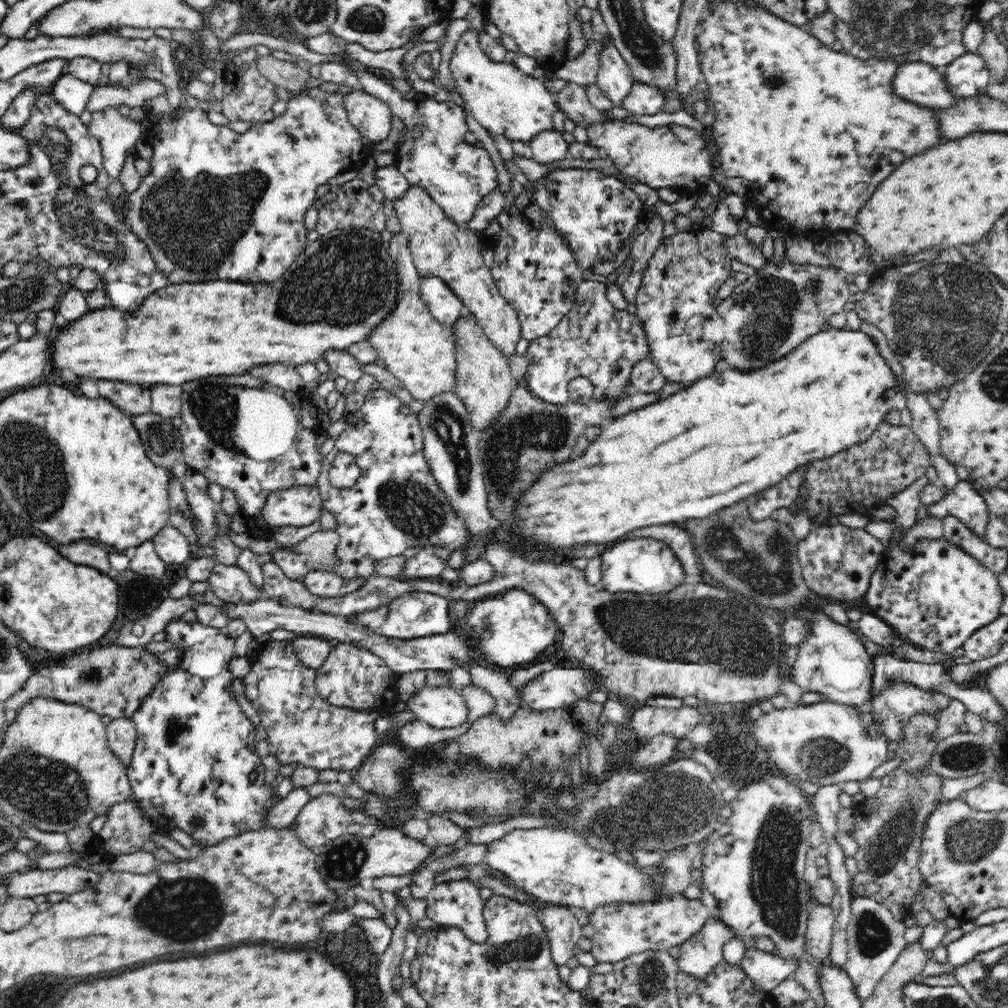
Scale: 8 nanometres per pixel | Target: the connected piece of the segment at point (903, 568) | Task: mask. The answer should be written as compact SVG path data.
M892 534L883 541L883 554L870 575L864 600L870 613L890 625L898 634L899 640L932 652L942 652L950 656L954 650L980 627L1000 616L1000 606L1006 598L1001 589L998 573L984 566L982 561L968 551L951 543L943 536L920 539L911 547L904 547L900 534Z

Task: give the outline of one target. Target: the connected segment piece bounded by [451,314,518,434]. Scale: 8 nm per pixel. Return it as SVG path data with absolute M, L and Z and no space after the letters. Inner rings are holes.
M473 315L462 316L451 332L461 339L455 347L457 370L454 392L466 406L472 426L481 434L508 409L518 380L511 374L507 356L492 345L484 331L476 325Z

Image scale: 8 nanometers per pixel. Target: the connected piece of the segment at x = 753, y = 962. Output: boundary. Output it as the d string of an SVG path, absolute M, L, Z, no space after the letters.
M759 949L746 951L740 966L756 988L769 992L783 980L792 977L797 968L796 963L784 961Z

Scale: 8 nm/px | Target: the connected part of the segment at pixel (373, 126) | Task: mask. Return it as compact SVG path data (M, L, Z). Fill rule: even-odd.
M355 88L354 92L351 89L344 90L344 106L349 121L369 145L373 146L375 143L380 143L388 138L393 112L383 100Z

